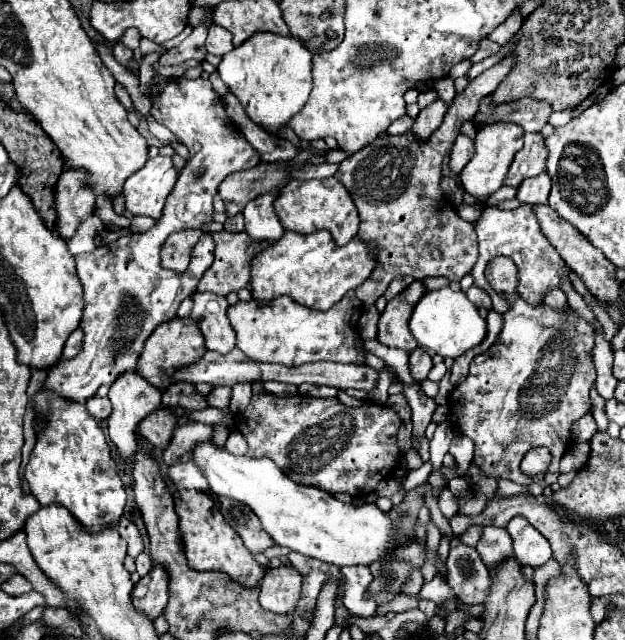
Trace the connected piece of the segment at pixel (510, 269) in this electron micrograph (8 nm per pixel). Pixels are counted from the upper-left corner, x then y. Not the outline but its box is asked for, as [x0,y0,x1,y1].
[448,257,596,487]

